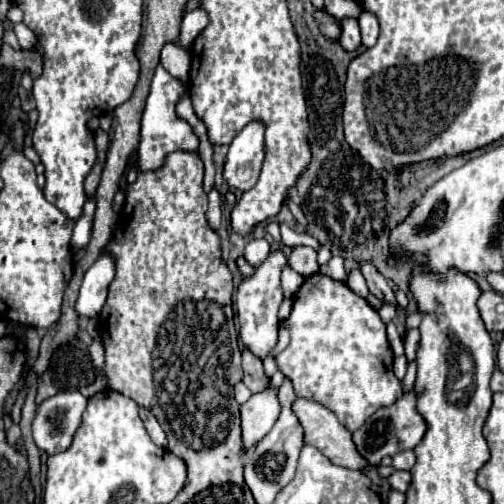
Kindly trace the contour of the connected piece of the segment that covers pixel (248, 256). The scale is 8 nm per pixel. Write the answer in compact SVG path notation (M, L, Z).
M252 239L246 249L244 249L244 259L252 265L252 267L258 267L266 257L268 257L268 251L270 251L270 243L266 239Z

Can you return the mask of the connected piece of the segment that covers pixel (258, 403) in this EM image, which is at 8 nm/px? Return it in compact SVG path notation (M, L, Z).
M268 389L252 395L246 403L240 405L242 419L242 447L250 449L256 445L276 423L280 415L280 401L276 391Z

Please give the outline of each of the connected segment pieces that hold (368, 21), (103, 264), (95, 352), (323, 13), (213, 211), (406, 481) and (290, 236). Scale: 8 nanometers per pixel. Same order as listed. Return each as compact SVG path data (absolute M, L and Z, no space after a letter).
M362 11L360 31L362 31L362 45L364 47L374 47L376 39L378 39L378 19L370 11Z
M100 255L100 259L84 275L84 281L74 305L78 317L96 319L100 315L106 303L110 279L114 279L114 259L112 255Z
M94 339L94 343L90 345L90 355L92 355L92 361L98 367L98 371L102 371L102 365L104 365L104 347L102 347L100 339Z
M316 9L316 11L314 11L314 19L316 19L318 27L320 27L320 33L322 33L326 39L330 39L330 41L338 41L338 39L340 39L340 35L342 35L342 25L340 25L340 21L336 21L326 9Z
M212 189L208 193L208 211L206 211L206 221L208 221L208 227L218 231L220 227L220 195L216 193L216 189Z
M394 471L390 477L388 477L388 483L392 489L404 493L406 487L410 485L410 473L408 471Z
M284 223L280 224L280 234L282 243L289 247L304 245L312 247L312 249L316 249L316 251L320 251L318 239L314 239L312 235L306 235L306 233L295 233L293 229Z

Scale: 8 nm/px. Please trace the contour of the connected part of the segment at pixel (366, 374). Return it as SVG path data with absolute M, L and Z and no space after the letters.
M314 273L304 279L302 287L294 295L294 305L290 319L286 321L290 329L290 345L276 357L280 371L292 379L296 397L312 399L326 409L330 409L338 421L354 433L364 425L368 417L372 417L378 409L390 407L402 395L402 385L392 371L392 347L386 337L386 325L380 319L378 311L370 307L366 299L356 295L346 283L334 281L326 275Z

